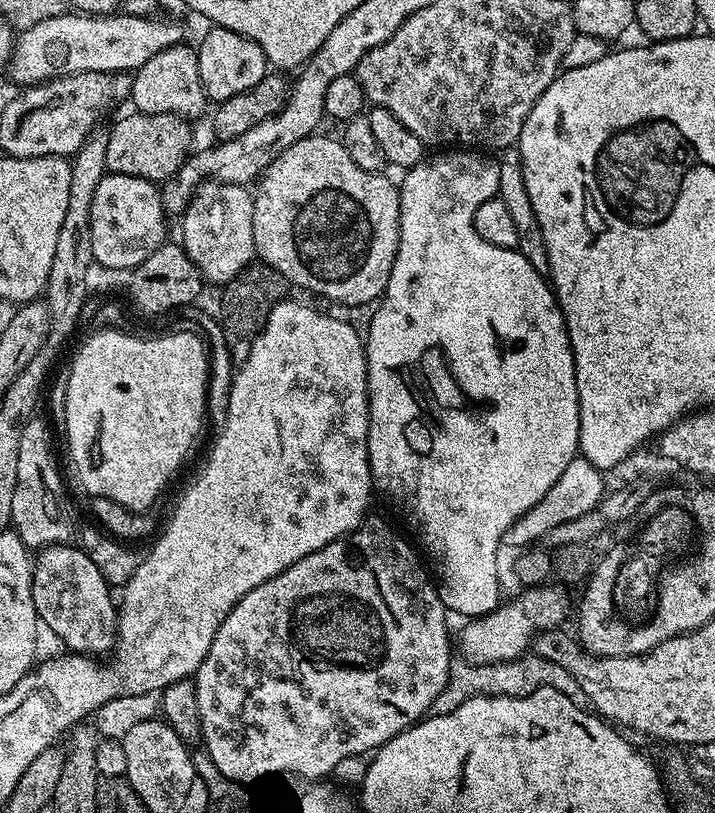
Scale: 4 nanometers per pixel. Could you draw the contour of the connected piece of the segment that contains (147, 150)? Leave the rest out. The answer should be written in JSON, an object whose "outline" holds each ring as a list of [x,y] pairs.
{"outline":[[[133,111],[131,115],[122,117],[108,132],[107,171],[130,174],[153,182],[167,180],[184,165],[193,147],[192,132],[188,129],[189,121],[174,114],[146,114]]]}

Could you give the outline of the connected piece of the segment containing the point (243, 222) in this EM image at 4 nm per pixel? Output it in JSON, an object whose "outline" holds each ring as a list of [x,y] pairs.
{"outline":[[[208,182],[197,188],[196,195],[188,201],[188,208],[179,221],[180,232],[184,235],[182,247],[187,256],[198,266],[200,275],[209,285],[225,285],[235,280],[253,263],[256,256],[254,246],[254,196],[243,184],[221,184]]]}

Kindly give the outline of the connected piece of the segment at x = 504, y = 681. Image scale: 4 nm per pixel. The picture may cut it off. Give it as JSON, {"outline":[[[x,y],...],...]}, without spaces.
{"outline":[[[525,654],[518,657],[517,660],[507,660],[506,662],[494,662],[493,664],[469,664],[463,658],[453,659],[452,672],[448,676],[446,686],[438,698],[434,698],[431,711],[435,715],[450,714],[475,696],[525,696],[539,688],[553,688],[566,698],[580,702],[584,700],[582,690],[578,682],[558,662],[550,662],[546,658],[535,654]]]}

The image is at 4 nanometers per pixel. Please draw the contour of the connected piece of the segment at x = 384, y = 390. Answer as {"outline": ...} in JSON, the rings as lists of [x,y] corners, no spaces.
{"outline":[[[444,150],[441,156],[429,155],[420,161],[419,164],[407,169],[403,173],[404,181],[399,181],[400,190],[400,241],[398,242],[398,250],[394,258],[394,266],[392,273],[388,279],[388,285],[384,291],[382,299],[375,305],[376,313],[370,316],[367,321],[368,334],[366,337],[366,355],[368,358],[368,465],[372,471],[372,483],[377,489],[380,488],[404,511],[404,516],[410,523],[416,527],[416,532],[420,535],[420,540],[424,543],[423,551],[428,551],[427,559],[432,559],[431,567],[434,569],[435,579],[438,581],[438,591],[440,601],[443,602],[445,609],[449,613],[457,612],[463,618],[475,618],[485,616],[486,613],[492,612],[502,603],[500,596],[500,568],[496,565],[496,555],[502,549],[502,541],[506,530],[518,519],[522,514],[526,514],[526,510],[530,510],[530,506],[534,506],[534,502],[538,502],[542,498],[542,494],[546,494],[546,490],[550,490],[550,486],[554,486],[554,482],[558,482],[558,477],[562,475],[562,470],[566,470],[566,466],[570,466],[572,460],[577,459],[580,450],[580,407],[578,406],[578,382],[576,381],[576,367],[574,366],[574,354],[570,346],[570,338],[566,330],[566,322],[564,315],[560,309],[560,303],[556,300],[556,294],[552,291],[551,283],[540,273],[534,270],[534,266],[530,266],[530,262],[526,262],[524,255],[514,248],[503,248],[502,246],[490,246],[490,242],[486,242],[486,238],[482,238],[482,234],[478,234],[478,230],[474,230],[474,214],[478,210],[478,206],[482,206],[482,202],[497,199],[500,187],[498,186],[498,170],[500,169],[499,159],[495,155],[485,154],[480,150]]]}

